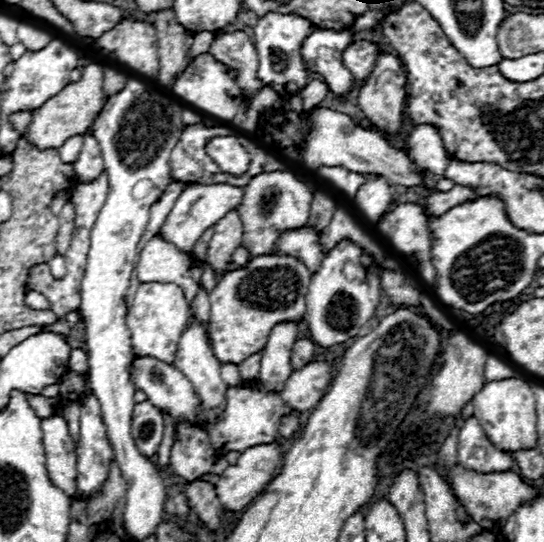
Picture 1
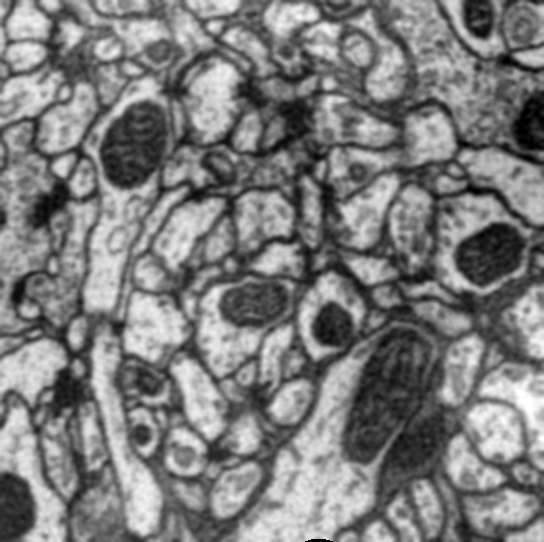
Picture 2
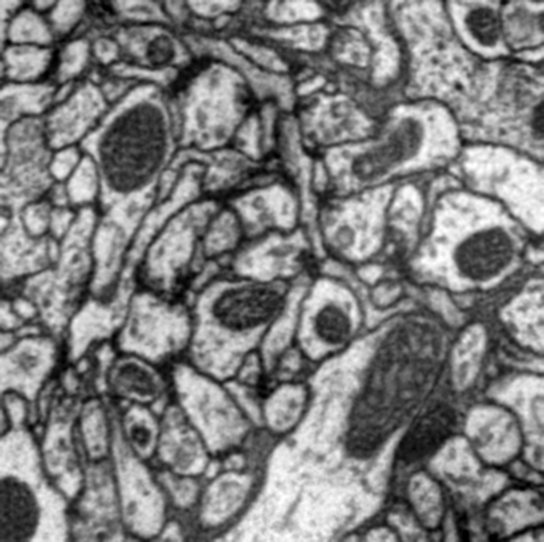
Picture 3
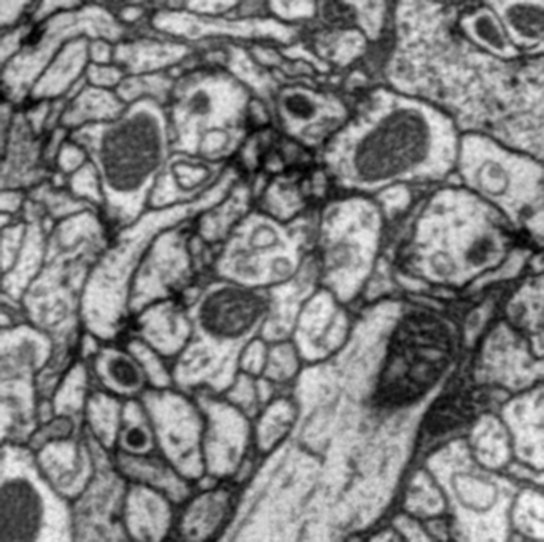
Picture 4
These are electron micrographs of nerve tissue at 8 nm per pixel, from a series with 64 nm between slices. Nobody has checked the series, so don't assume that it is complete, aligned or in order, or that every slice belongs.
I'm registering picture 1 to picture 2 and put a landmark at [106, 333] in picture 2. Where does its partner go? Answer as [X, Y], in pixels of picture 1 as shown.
[111, 325]

